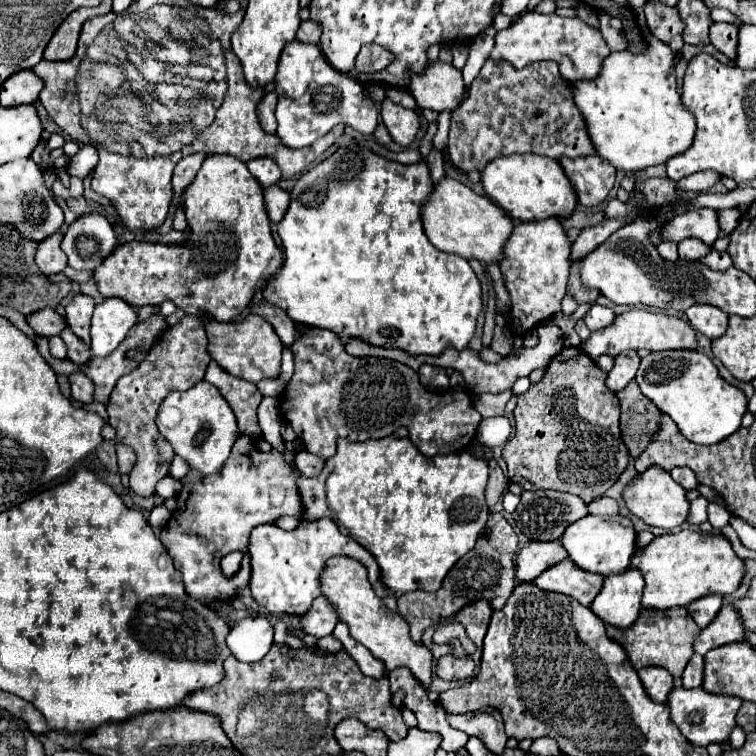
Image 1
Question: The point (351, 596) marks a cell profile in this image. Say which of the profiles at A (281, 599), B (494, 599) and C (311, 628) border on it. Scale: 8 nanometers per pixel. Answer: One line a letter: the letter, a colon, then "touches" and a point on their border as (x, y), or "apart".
A: touches (361, 564)
B: touches (408, 629)
C: touches (332, 605)

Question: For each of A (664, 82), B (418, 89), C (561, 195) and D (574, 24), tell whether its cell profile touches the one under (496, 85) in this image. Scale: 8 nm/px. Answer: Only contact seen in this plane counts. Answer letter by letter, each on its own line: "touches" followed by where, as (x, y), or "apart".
A: touches (583, 118)
B: touches (462, 100)
C: touches (519, 153)
D: touches (531, 63)

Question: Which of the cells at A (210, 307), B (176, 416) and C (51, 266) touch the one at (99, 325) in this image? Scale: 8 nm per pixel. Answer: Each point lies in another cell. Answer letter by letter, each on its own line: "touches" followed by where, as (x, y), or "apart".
A: touches (122, 299)
B: apart
C: apart

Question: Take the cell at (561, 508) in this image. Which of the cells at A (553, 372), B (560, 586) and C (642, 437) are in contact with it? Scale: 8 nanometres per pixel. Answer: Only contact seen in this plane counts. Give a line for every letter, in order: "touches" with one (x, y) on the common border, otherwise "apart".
A: touches (559, 490)
B: apart
C: apart

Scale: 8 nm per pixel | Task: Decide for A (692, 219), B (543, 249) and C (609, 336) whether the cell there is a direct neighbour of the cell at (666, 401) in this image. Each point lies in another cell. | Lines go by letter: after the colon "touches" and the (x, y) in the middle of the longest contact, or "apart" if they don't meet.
A: apart
B: apart
C: touches (673, 349)

